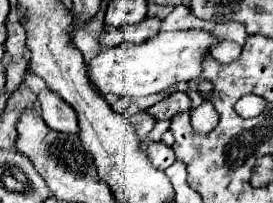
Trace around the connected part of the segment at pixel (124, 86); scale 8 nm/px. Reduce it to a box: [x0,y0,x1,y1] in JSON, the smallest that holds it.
[88,16,220,98]

